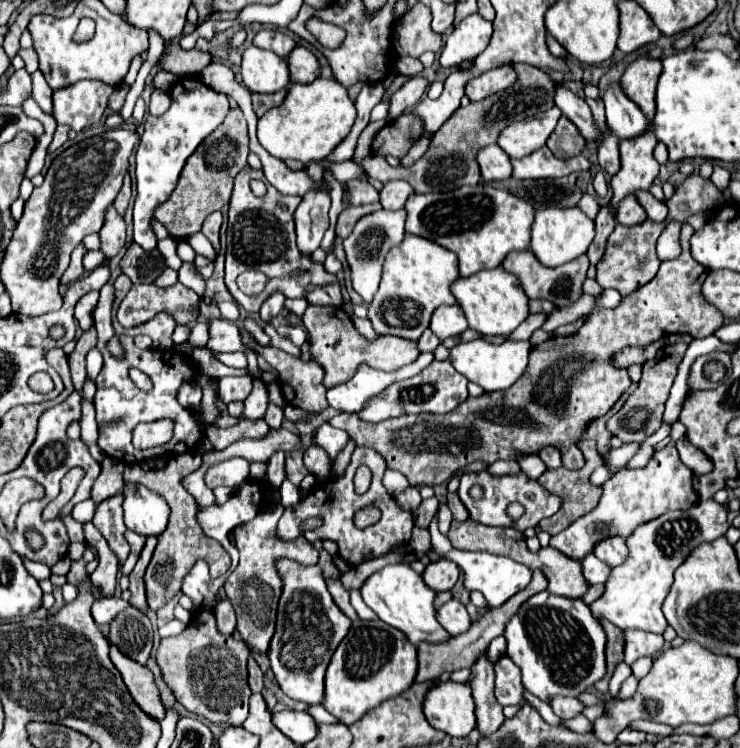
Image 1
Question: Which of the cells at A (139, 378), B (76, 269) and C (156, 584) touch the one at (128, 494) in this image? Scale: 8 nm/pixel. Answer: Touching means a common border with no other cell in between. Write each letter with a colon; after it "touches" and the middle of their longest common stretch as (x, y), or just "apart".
A: apart
B: apart
C: touches (158, 495)

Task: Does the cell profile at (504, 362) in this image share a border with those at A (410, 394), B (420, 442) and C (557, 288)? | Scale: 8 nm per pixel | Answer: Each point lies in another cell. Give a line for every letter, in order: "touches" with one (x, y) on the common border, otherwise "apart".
A: touches (456, 370)
B: touches (517, 379)
C: apart

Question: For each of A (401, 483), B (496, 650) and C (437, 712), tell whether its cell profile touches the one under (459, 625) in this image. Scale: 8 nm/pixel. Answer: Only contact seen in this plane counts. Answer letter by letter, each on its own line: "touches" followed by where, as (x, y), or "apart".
A: apart
B: apart
C: apart

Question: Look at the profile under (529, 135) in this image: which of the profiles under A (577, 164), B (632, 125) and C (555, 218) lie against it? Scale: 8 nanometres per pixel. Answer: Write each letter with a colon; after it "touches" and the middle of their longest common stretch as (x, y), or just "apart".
A: touches (529, 153)
B: apart
C: apart

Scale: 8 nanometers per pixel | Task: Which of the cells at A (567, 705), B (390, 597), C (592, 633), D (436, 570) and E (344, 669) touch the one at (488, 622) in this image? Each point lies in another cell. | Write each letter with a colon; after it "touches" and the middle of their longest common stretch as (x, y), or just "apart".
A: apart
B: touches (433, 642)
C: touches (519, 607)
D: apart
E: touches (417, 664)

